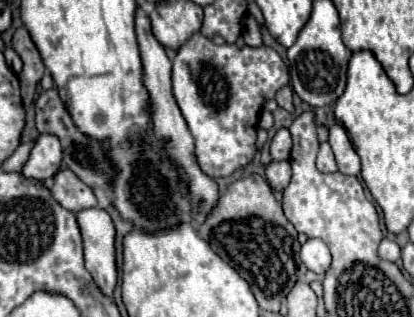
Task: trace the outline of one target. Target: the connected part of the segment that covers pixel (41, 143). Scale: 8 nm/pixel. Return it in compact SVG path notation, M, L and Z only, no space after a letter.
M40 135L30 151L28 161L22 167L22 175L30 179L48 179L52 177L62 163L60 141L54 135Z

